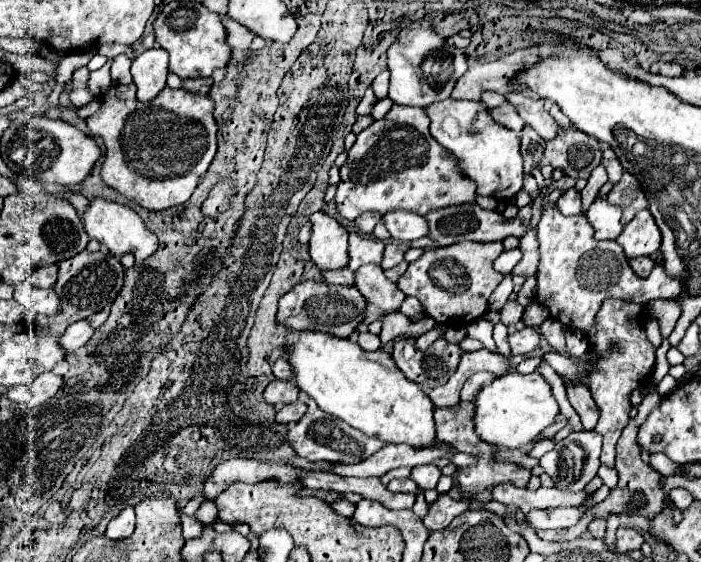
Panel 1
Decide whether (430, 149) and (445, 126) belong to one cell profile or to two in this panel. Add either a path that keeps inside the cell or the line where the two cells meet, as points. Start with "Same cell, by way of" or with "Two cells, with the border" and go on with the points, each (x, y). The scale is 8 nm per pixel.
Two cells, with the border (426, 109), (431, 120), (429, 125), (430, 134), (440, 146), (446, 148), (449, 153), (456, 157), (457, 165), (459, 165), (462, 173)

